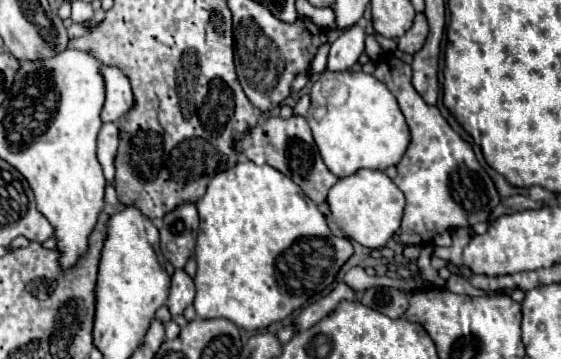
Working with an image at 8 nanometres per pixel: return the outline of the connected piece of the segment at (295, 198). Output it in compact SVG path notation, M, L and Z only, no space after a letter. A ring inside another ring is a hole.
M244 160L234 168L218 172L208 182L208 190L196 202L196 208L200 214L200 232L194 250L198 262L194 308L200 318L226 318L244 330L268 328L320 296L354 252L350 240L332 234L326 218L312 200L304 198L300 186L268 164L258 166Z

